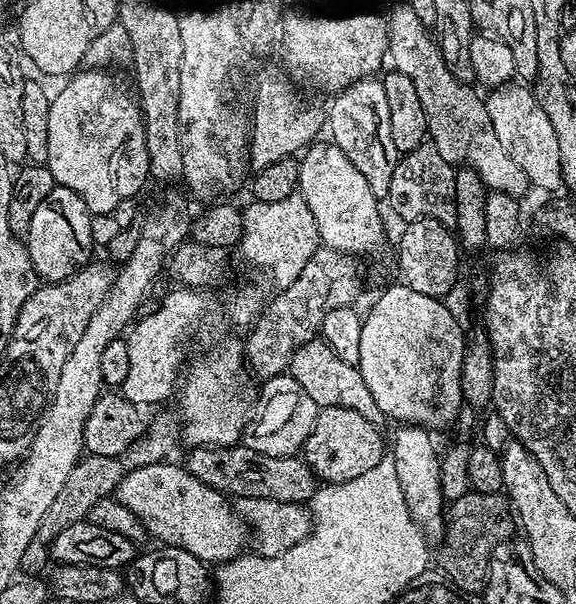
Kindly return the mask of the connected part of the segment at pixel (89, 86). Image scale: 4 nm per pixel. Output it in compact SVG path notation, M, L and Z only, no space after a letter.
M103 68L80 69L64 81L67 83L65 83L59 91L54 91L51 99L51 107L49 108L49 156L47 157L45 165L51 169L51 175L55 177L55 181L58 185L77 192L77 196L81 196L81 200L85 200L87 209L91 211L92 215L114 215L117 204L121 204L121 200L135 198L136 195L138 195L138 190L141 189L146 182L149 182L150 175L149 152L146 151L146 132L140 103L136 101L134 97L131 99L130 96L115 83L115 78L111 74L114 73L108 72Z

